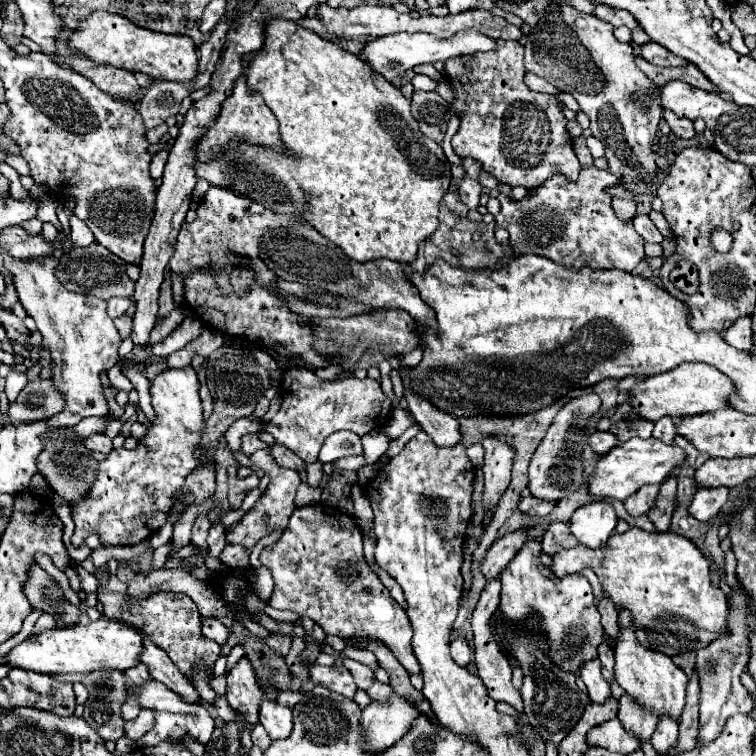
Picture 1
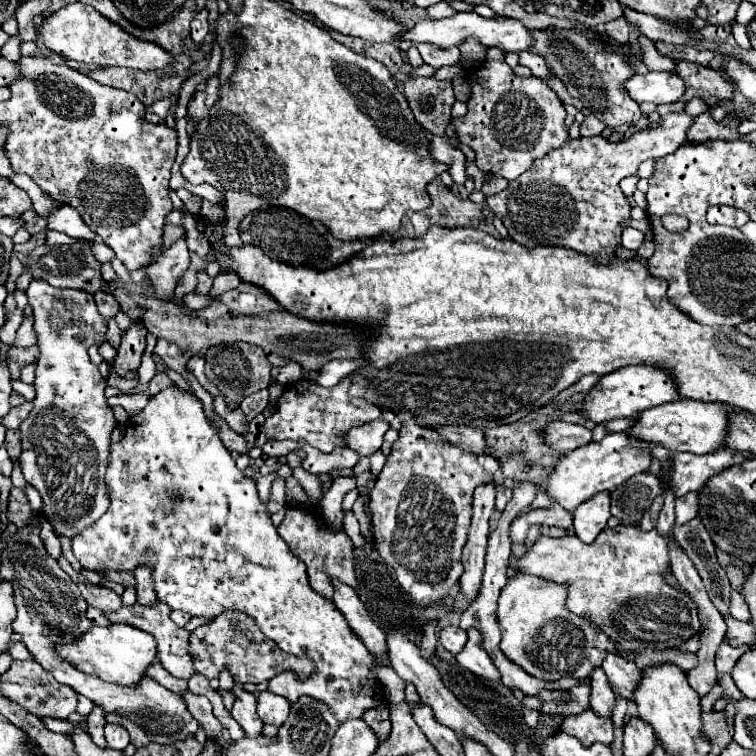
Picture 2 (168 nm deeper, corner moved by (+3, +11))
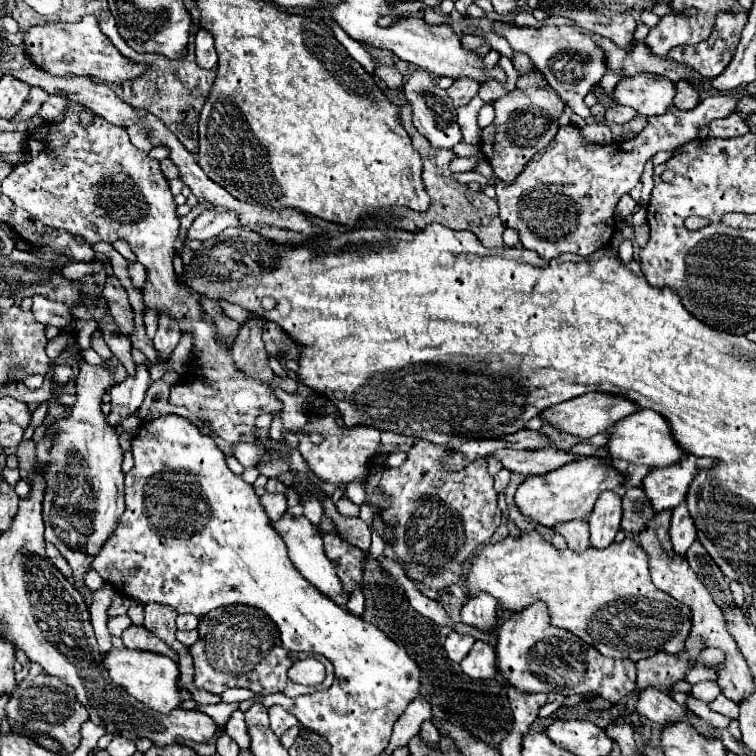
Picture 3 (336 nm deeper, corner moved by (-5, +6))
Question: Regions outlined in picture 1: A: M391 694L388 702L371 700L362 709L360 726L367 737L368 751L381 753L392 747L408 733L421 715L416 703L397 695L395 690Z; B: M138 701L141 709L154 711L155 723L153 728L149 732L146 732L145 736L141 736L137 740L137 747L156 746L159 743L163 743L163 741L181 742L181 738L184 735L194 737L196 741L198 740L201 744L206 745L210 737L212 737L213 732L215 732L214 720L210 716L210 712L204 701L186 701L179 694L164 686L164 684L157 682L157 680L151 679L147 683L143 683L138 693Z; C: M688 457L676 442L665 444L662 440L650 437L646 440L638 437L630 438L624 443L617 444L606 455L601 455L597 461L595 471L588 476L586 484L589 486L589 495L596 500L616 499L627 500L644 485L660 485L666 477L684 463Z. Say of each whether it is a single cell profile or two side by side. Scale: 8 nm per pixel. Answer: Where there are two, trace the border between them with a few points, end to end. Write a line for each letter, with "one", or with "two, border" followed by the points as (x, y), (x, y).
A: one
B: one
C: one

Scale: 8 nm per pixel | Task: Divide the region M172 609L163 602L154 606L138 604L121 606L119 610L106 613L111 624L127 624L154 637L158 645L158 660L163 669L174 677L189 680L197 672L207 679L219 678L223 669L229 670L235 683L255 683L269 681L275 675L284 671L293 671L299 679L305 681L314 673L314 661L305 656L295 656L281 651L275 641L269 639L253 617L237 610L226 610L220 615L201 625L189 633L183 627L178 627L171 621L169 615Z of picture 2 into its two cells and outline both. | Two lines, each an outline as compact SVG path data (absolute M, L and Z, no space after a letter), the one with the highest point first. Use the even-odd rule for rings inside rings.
M158 602L154 606L143 606L138 604L121 606L119 610L106 613L111 624L127 624L136 629L141 629L144 633L154 637L158 645L158 660L161 662L163 669L167 670L174 677L189 680L196 673L193 666L193 659L189 653L190 633L183 627L178 627L171 621L169 615L172 609L163 602Z
M226 610L220 615L201 625L190 633L189 653L193 661L195 672L207 679L219 678L223 669L229 670L235 683L255 683L269 681L275 675L284 671L293 671L299 679L305 681L314 673L314 661L305 656L295 656L281 651L275 641L269 639L253 617L237 610Z

